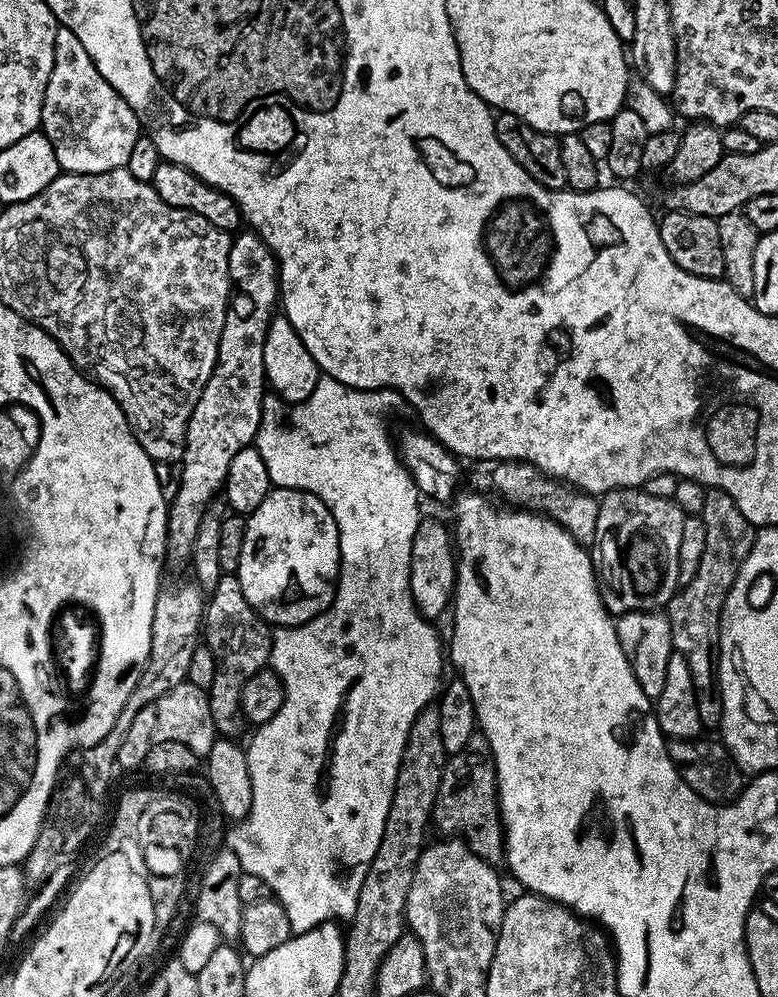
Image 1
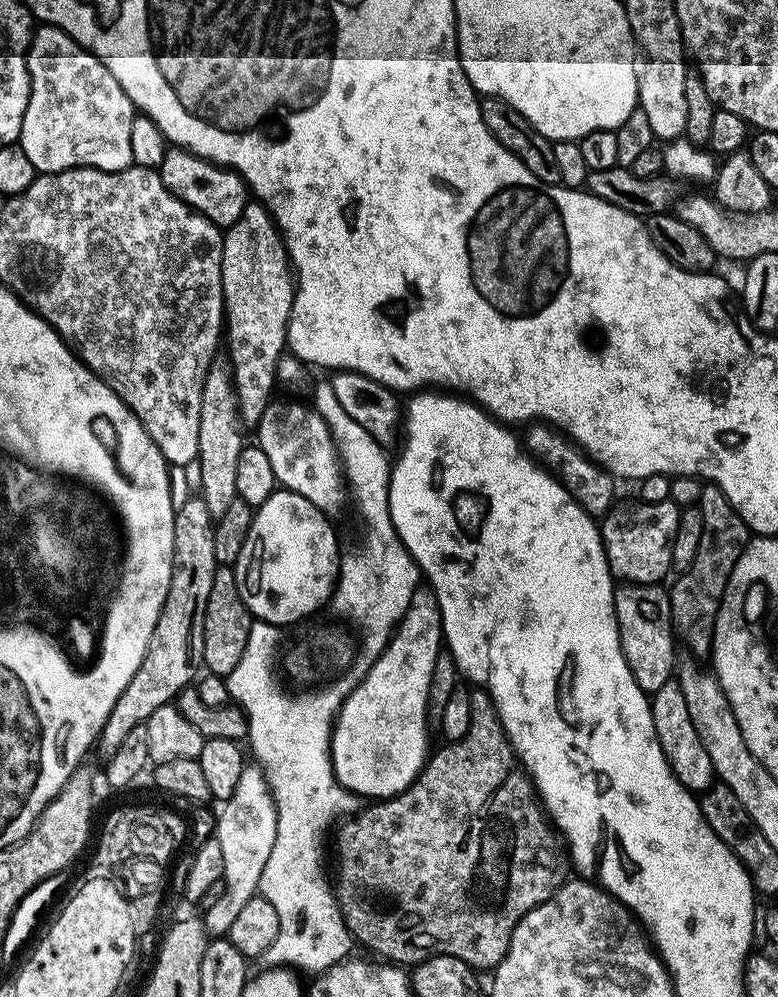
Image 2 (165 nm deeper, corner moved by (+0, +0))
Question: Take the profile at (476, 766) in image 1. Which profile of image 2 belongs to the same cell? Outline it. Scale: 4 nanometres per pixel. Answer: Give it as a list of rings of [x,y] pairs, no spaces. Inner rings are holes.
[[[476,686],[469,691],[468,697],[470,698],[470,730],[466,730],[462,738],[445,743],[443,745],[445,748],[440,748],[437,752],[435,749],[429,755],[428,763],[420,771],[420,777],[403,794],[391,800],[369,803],[367,805],[369,808],[365,812],[357,811],[335,829],[337,832],[334,895],[340,903],[342,918],[357,945],[365,944],[370,951],[380,955],[377,957],[396,966],[415,966],[421,964],[423,960],[430,959],[435,953],[444,953],[460,958],[473,970],[496,969],[510,946],[514,926],[518,926],[518,922],[527,912],[549,900],[570,876],[570,857],[564,837],[550,823],[531,776],[525,772],[523,764],[516,757],[512,743],[504,732],[490,694]]]

